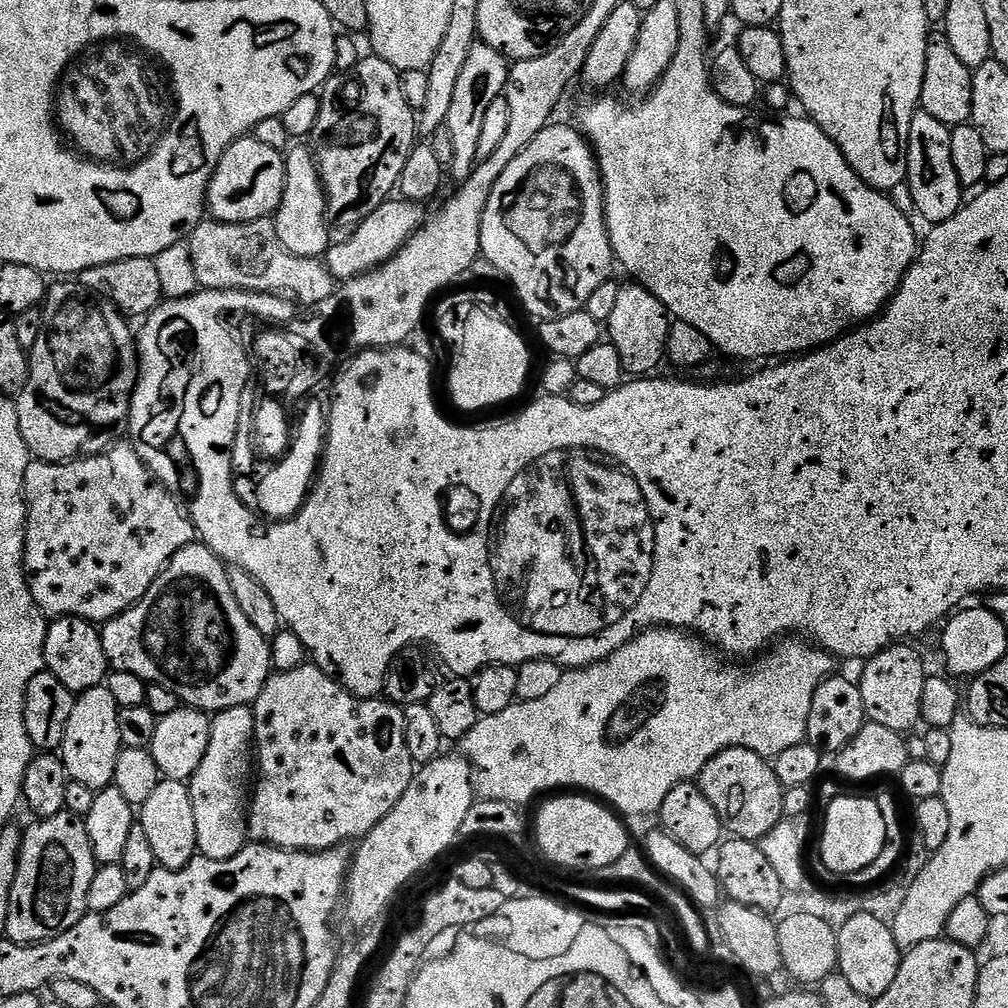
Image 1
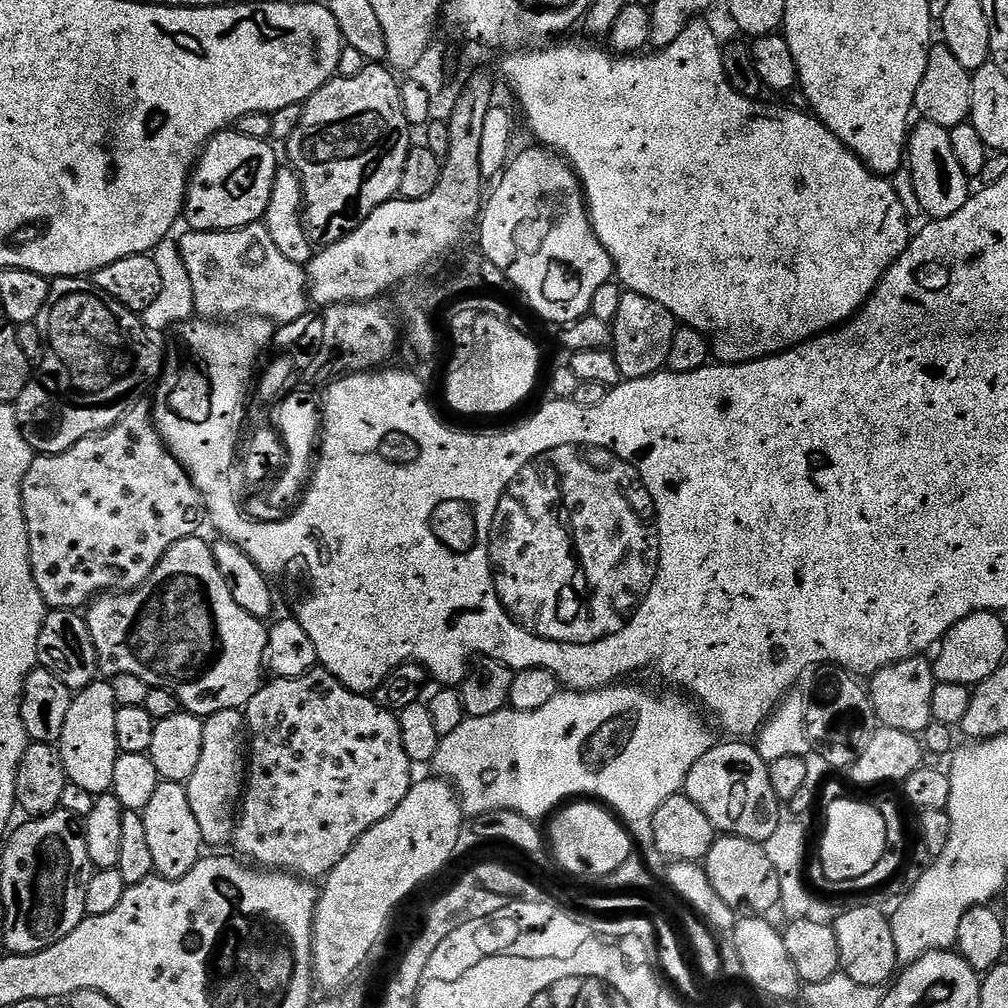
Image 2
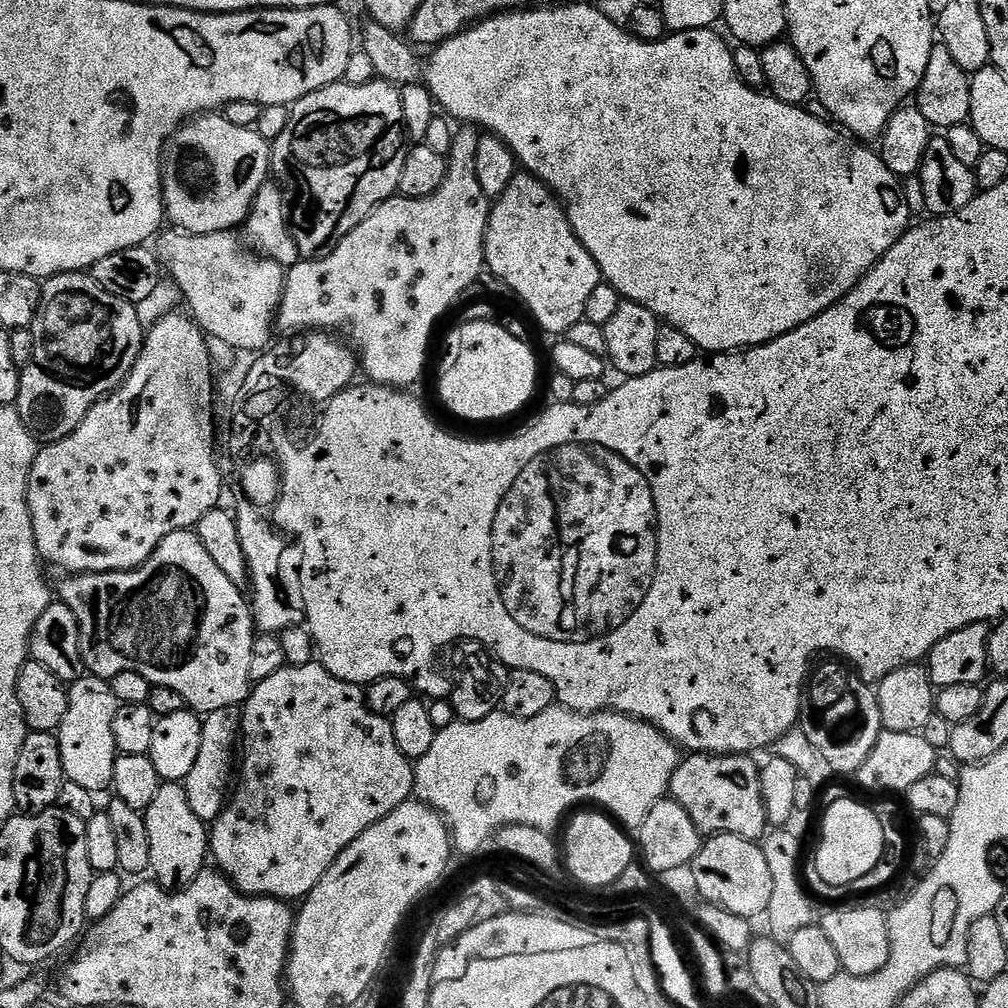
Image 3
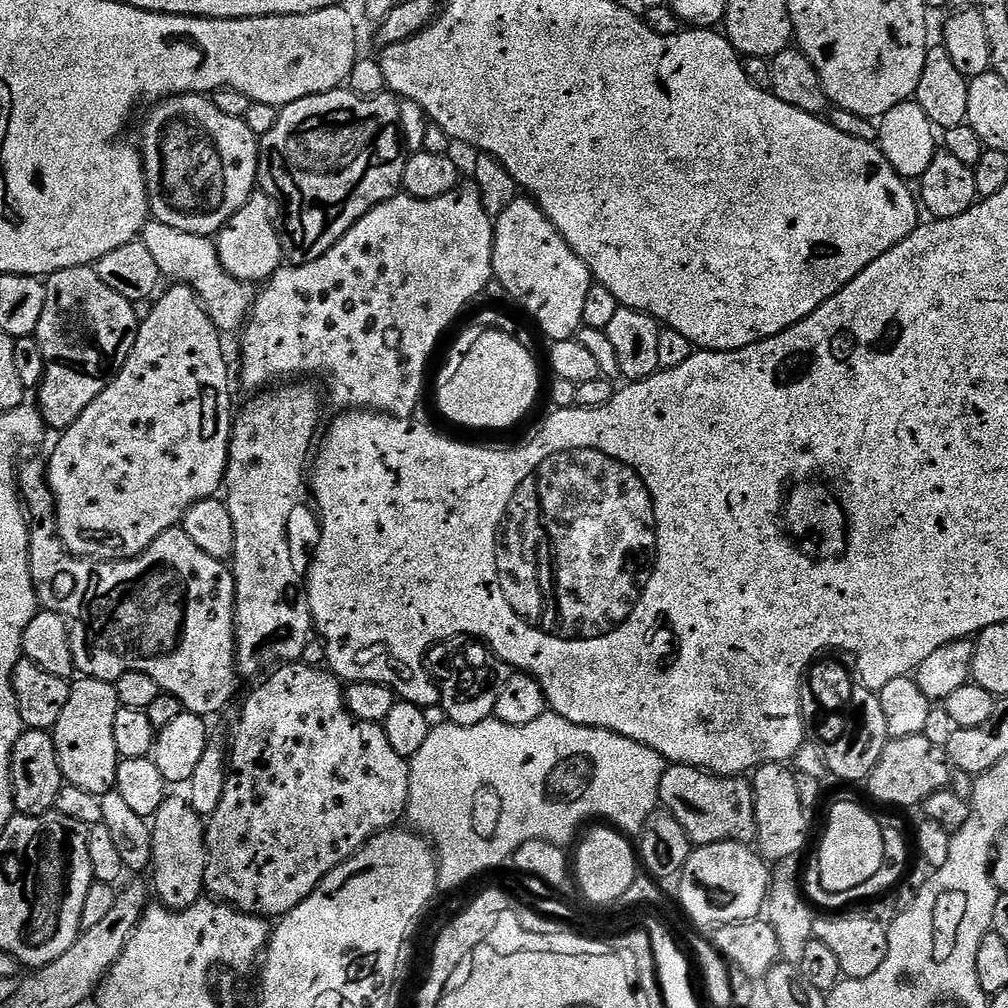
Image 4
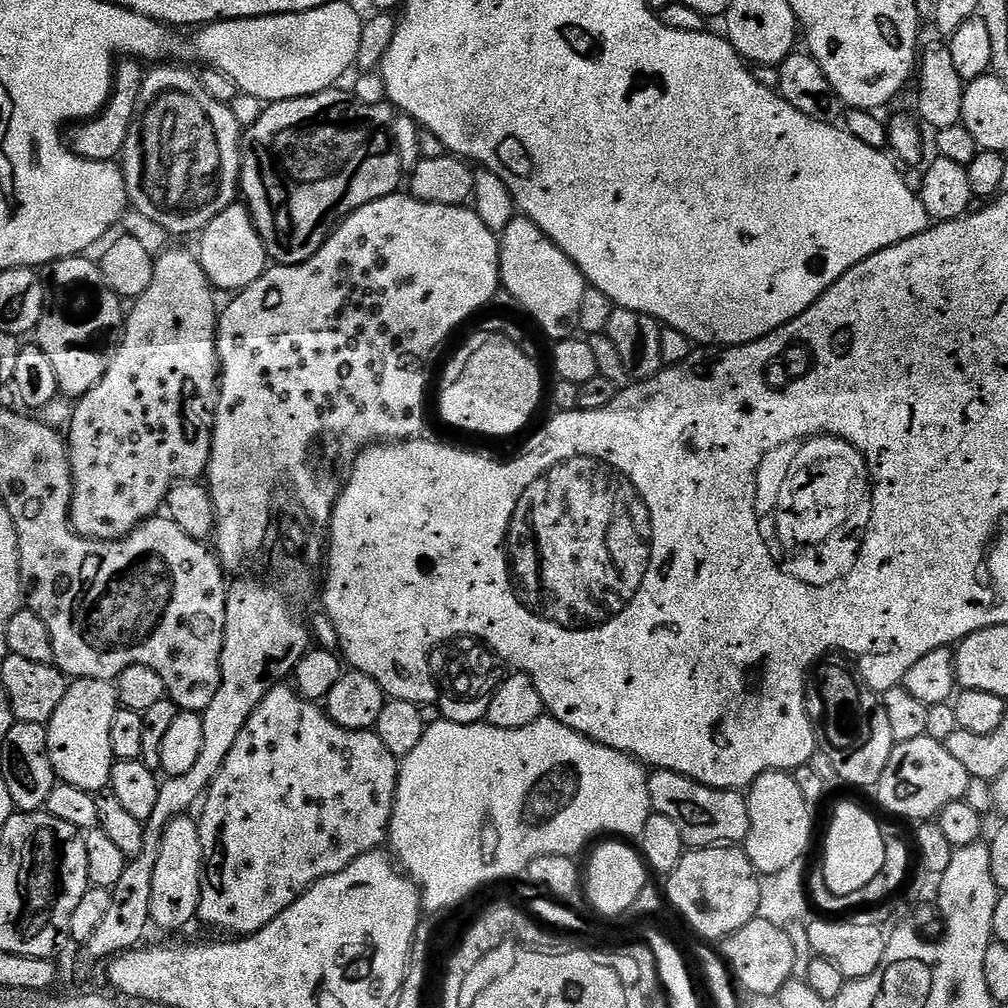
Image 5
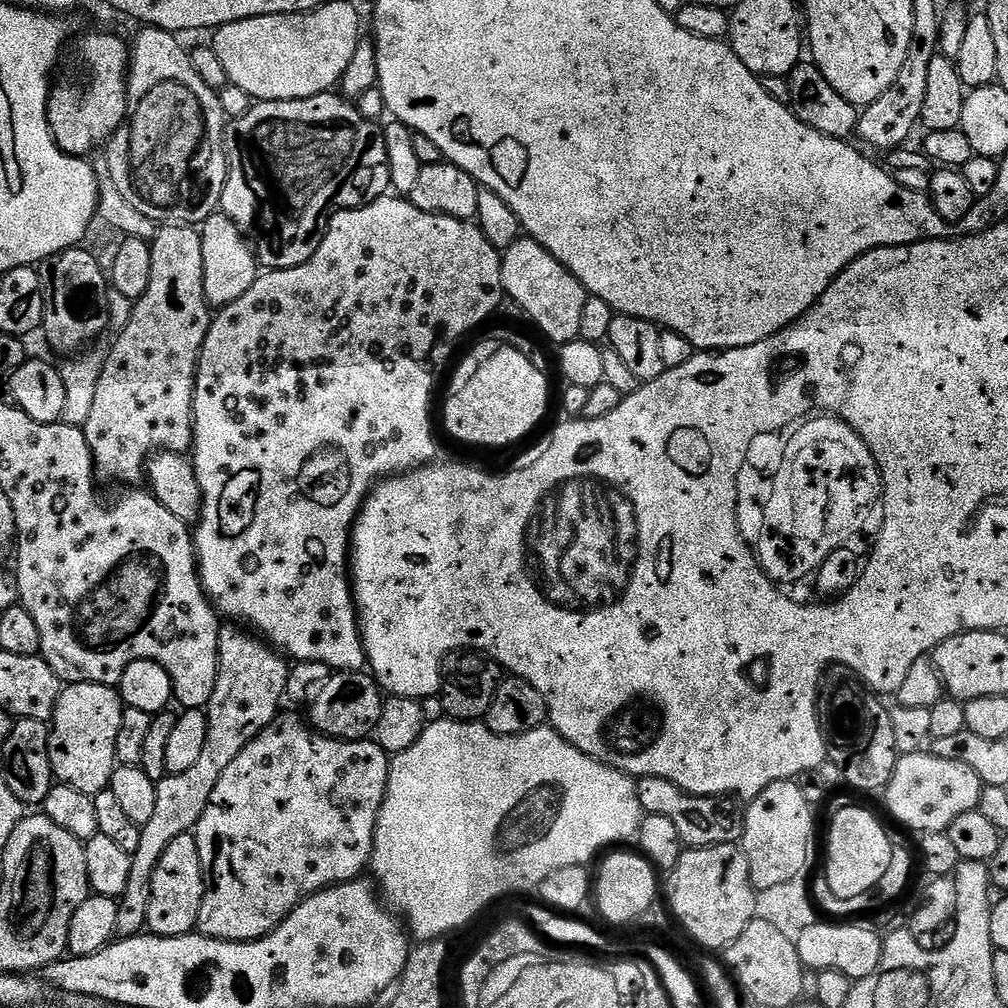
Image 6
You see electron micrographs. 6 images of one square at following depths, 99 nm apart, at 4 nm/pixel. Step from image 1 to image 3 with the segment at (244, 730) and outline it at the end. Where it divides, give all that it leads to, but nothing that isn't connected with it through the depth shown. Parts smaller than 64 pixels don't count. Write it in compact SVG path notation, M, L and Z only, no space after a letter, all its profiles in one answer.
M240 708L214 710L203 717L202 750L194 761L194 770L183 780L186 798L190 798L190 810L205 822L215 822L226 807L228 779L232 776L232 751L237 751L242 736L242 712Z

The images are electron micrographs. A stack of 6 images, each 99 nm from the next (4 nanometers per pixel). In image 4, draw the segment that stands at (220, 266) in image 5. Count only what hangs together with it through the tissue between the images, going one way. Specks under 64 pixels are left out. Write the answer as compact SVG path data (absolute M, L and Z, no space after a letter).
M253 192L246 206L242 206L242 210L234 214L234 218L224 223L215 237L222 266L231 276L244 281L245 284L256 286L267 282L285 263L278 224L275 219L272 221L272 208L274 212L274 202L265 192Z

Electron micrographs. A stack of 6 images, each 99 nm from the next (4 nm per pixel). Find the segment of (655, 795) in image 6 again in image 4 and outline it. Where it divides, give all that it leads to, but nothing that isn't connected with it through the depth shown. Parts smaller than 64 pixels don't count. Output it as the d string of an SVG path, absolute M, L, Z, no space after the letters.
M685 764L665 767L660 783L663 811L674 814L693 845L717 844L723 840L752 842L756 838L754 794L747 779L739 776L714 776Z

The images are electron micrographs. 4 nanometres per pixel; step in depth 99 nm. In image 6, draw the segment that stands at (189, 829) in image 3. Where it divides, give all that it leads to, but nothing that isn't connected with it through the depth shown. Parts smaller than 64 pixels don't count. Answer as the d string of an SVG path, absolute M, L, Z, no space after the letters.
M192 832L182 834L162 850L154 878L150 882L150 906L147 931L153 936L187 936L196 928L198 910L204 897L204 871L198 854L198 842Z

